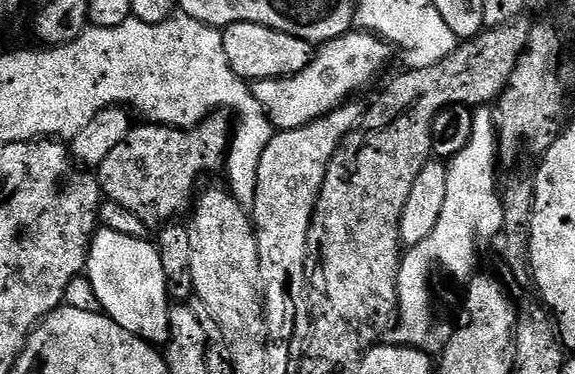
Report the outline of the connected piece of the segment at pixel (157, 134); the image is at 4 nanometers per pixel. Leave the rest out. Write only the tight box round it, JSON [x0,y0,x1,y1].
[96,113,232,225]

